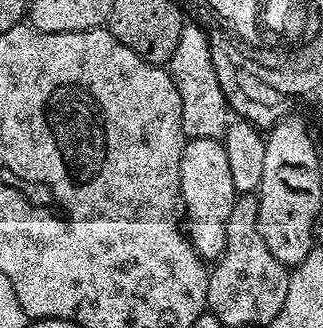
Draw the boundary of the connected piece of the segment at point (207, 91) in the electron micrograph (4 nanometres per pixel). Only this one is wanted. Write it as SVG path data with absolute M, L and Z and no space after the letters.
M193 21L186 22L183 33L179 33L179 45L175 45L175 53L169 58L167 70L175 81L175 89L179 89L181 128L186 140L224 140L227 125L231 122L231 108L225 99L223 85L219 85L219 77L215 77L209 36L204 27Z

